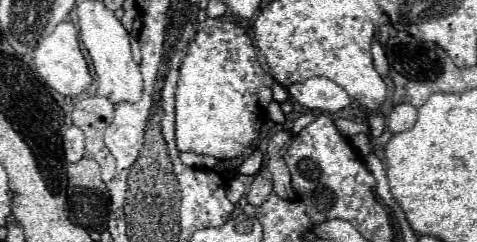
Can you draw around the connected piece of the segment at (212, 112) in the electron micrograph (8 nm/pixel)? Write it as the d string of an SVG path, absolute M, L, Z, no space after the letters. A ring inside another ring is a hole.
M206 18L200 24L194 40L188 44L186 56L180 66L180 80L175 98L175 136L180 152L196 152L214 158L238 158L260 134L262 120L258 116L258 86L262 84L264 70L258 64L256 48L244 28L222 22L218 18Z

